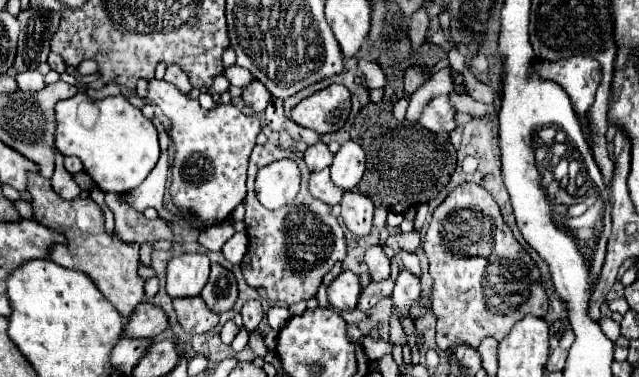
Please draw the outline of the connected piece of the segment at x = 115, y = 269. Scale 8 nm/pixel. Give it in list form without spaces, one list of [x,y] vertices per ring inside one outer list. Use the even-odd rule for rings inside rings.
[[[38,172],[28,174],[28,192],[32,196],[32,210],[34,218],[48,228],[54,228],[56,232],[64,234],[68,238],[68,244],[54,244],[48,250],[48,258],[64,268],[80,270],[88,274],[94,284],[100,288],[100,292],[112,302],[112,306],[128,318],[132,310],[142,302],[144,298],[144,280],[136,274],[138,268],[138,244],[124,244],[116,236],[110,236],[104,232],[104,214],[94,204],[92,198],[74,198],[64,200],[58,196],[52,188],[52,182],[48,178],[42,178]],[[90,206],[90,222],[82,222],[80,208]]]

